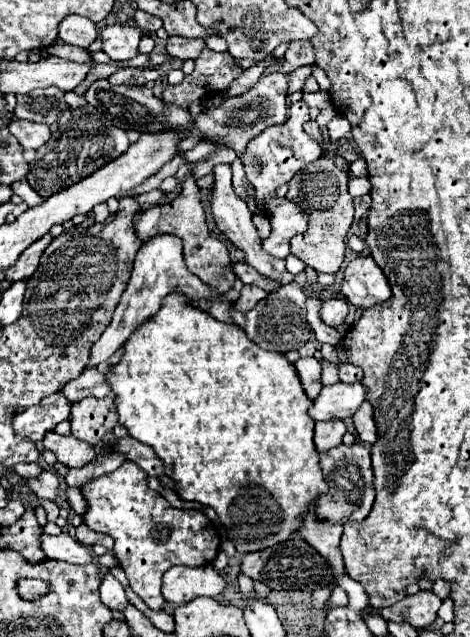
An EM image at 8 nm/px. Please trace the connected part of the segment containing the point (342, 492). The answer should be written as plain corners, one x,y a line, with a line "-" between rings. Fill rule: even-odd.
354,443
352,447
338,445
320,455
320,467
330,489
328,493
318,497
316,515
332,523
344,523
348,519
362,521
374,503
374,485
372,485
374,477
372,477
372,465
370,465
370,449
362,443

